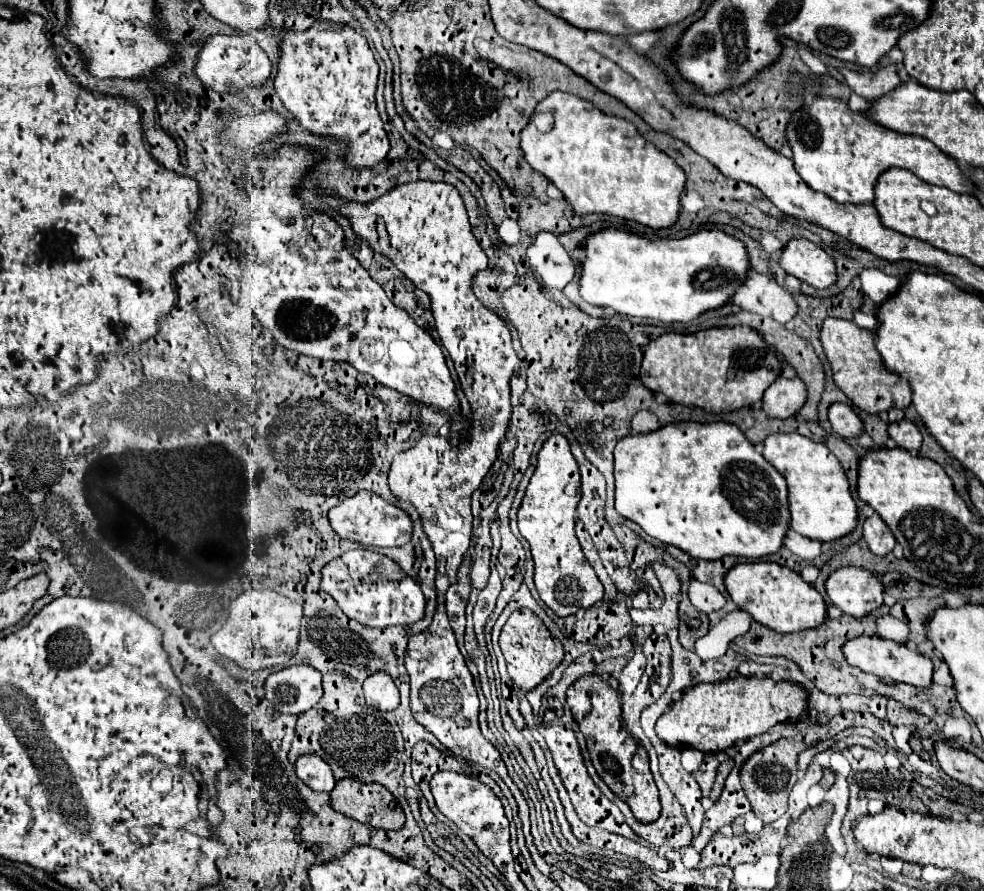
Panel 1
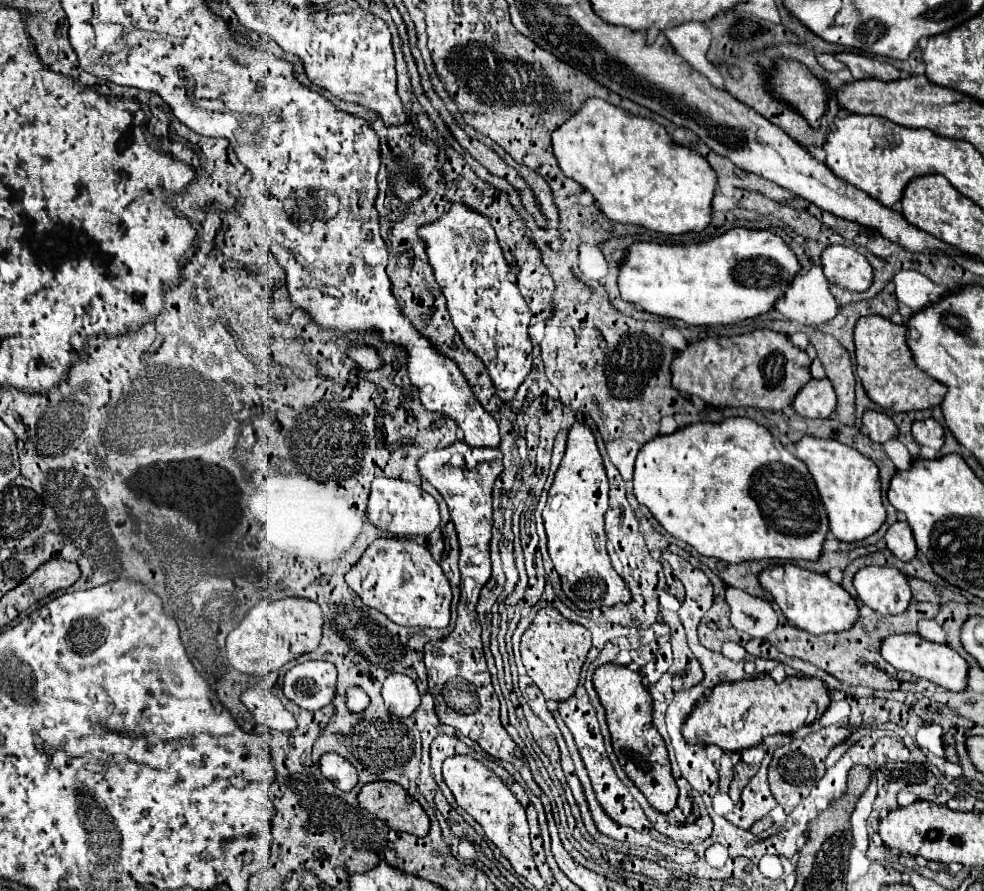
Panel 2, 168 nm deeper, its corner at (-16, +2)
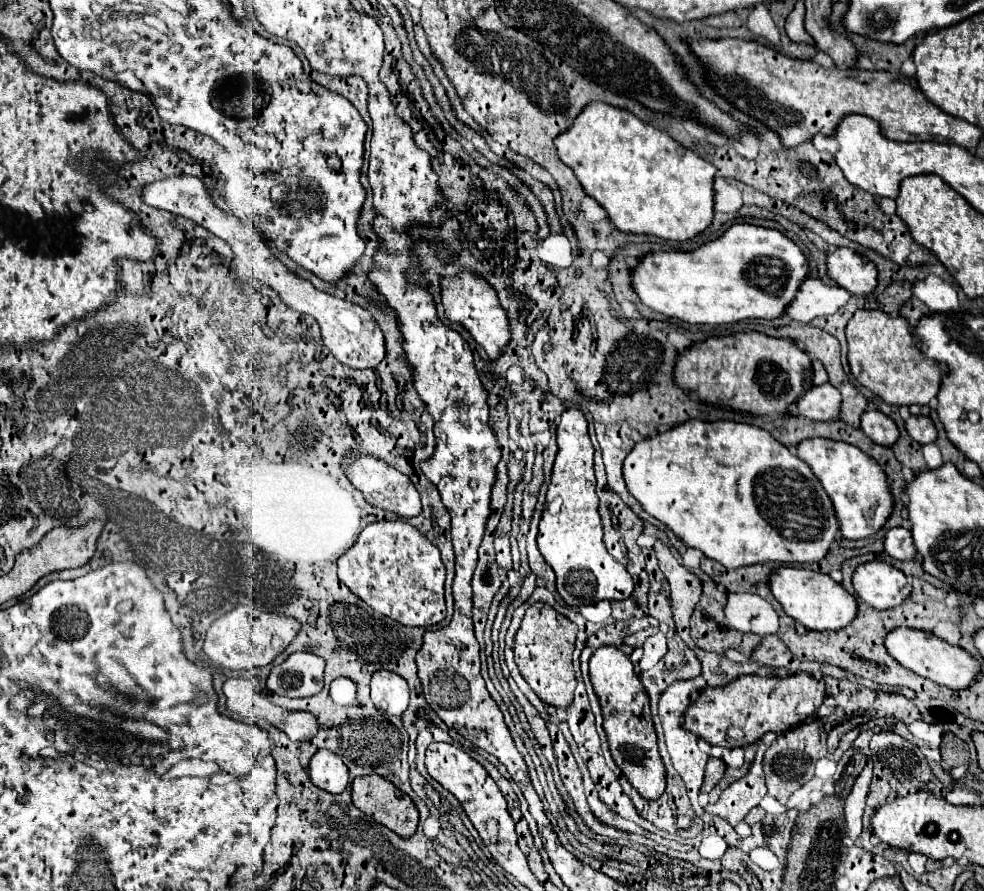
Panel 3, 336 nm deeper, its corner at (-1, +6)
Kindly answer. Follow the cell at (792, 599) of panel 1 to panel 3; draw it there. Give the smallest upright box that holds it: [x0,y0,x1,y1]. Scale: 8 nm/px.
[769,566,857,630]

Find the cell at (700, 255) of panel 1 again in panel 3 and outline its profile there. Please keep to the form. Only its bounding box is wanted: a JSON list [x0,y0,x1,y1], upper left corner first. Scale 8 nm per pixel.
[631,224,807,324]

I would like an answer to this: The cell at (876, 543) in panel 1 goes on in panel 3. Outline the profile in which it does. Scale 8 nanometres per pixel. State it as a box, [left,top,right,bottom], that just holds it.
[885,526,915,560]

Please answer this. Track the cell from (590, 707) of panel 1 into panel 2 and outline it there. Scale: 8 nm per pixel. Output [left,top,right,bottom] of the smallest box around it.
[594,664,678,812]

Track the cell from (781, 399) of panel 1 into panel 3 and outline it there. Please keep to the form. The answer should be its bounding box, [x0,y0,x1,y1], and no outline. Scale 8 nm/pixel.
[795,384,841,420]

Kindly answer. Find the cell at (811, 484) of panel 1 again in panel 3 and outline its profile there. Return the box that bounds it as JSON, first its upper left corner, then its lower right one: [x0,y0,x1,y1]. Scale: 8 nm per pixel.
[797,438,893,540]

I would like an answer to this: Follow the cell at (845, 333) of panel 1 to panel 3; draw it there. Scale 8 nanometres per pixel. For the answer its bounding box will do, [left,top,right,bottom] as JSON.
[847,310,941,406]

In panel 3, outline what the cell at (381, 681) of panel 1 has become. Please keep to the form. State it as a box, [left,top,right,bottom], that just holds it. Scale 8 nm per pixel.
[371,670,409,716]

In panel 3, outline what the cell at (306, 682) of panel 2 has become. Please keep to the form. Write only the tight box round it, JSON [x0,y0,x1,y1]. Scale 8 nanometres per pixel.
[267,652,323,698]

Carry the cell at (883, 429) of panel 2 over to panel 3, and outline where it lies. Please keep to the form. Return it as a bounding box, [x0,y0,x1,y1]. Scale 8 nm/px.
[861,410,899,446]

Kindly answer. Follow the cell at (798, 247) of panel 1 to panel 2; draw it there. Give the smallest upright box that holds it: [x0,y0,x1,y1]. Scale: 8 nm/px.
[822,246,872,292]

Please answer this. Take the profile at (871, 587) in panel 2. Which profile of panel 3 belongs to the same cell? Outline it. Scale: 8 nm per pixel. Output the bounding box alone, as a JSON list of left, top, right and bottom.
[853,562,911,610]

